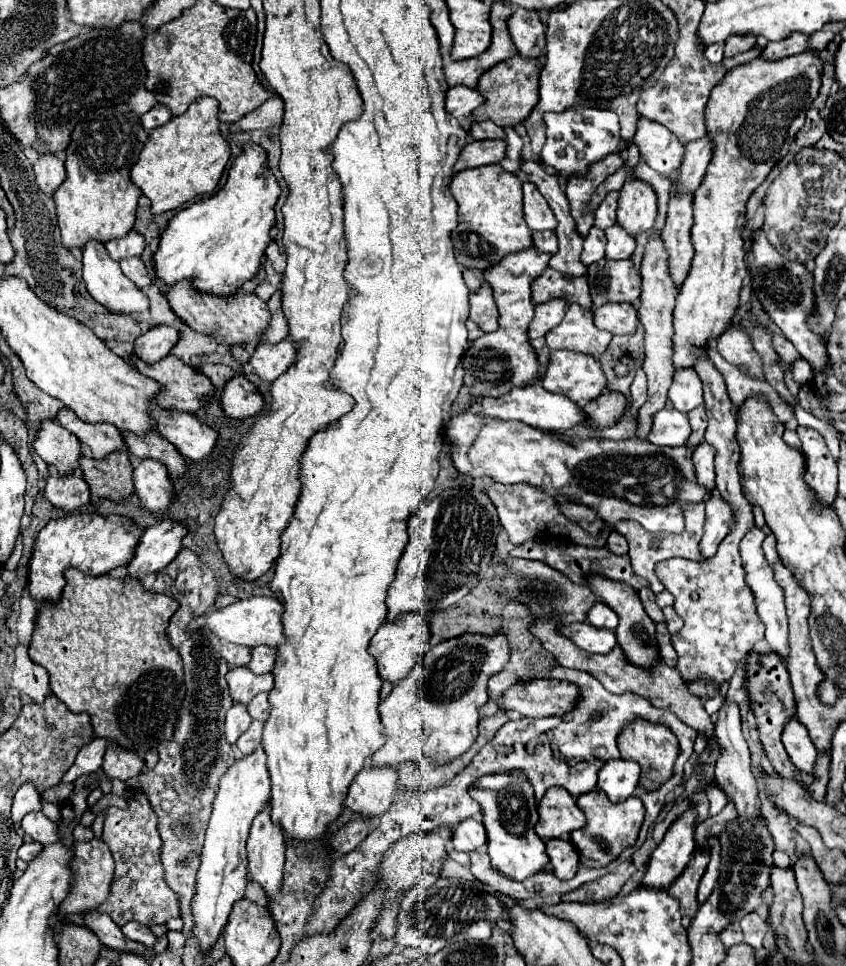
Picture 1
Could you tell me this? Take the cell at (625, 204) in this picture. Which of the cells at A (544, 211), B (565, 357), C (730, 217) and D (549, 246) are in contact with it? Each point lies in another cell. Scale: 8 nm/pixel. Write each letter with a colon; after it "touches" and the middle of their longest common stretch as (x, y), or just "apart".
A: apart
B: apart
C: apart
D: apart

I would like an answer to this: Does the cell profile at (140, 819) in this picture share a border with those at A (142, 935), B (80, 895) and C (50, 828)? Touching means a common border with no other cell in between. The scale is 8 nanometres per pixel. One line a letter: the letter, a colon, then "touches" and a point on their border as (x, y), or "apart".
A: touches (137, 921)
B: touches (113, 872)
C: apart

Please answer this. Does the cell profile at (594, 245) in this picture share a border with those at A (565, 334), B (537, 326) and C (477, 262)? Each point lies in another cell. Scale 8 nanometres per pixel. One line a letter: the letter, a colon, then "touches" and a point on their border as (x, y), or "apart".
A: apart
B: apart
C: apart

